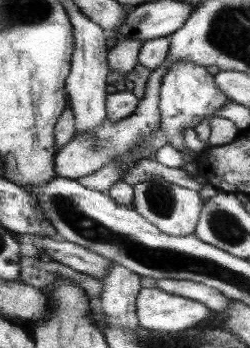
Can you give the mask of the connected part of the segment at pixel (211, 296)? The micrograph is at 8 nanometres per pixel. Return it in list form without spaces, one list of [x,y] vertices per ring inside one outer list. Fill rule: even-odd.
[[[163,278],[162,280],[157,280],[156,288],[171,295],[183,296],[185,299],[196,301],[217,314],[224,312],[228,303],[233,302],[218,290],[191,280]]]

